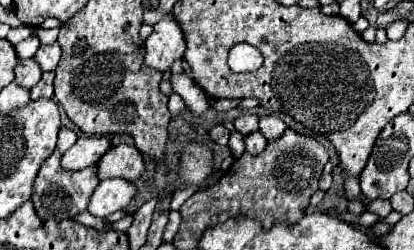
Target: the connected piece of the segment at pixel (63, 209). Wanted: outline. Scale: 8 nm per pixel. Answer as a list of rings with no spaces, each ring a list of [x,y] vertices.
[[[56,150],[40,168],[38,172],[38,180],[34,184],[34,196],[32,196],[32,202],[34,202],[34,208],[38,212],[38,216],[42,216],[44,220],[48,218],[54,218],[54,220],[70,220],[74,218],[76,214],[82,214],[88,210],[88,204],[90,204],[90,198],[92,198],[92,192],[94,188],[100,184],[100,178],[98,178],[98,166],[90,166],[90,168],[84,168],[84,170],[78,170],[78,172],[66,172],[60,168],[60,152]]]

